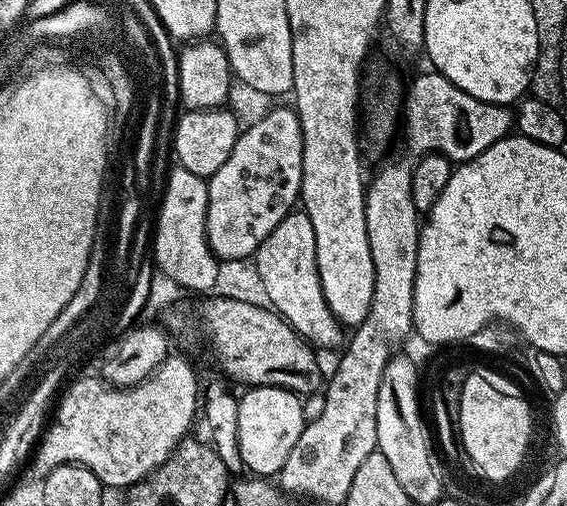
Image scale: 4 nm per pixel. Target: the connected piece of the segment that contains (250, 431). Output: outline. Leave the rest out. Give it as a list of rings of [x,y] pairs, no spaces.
[[[253,387],[242,393],[239,412],[234,412],[233,418],[239,426],[239,446],[246,470],[255,477],[278,476],[305,426],[303,399],[280,387]]]

